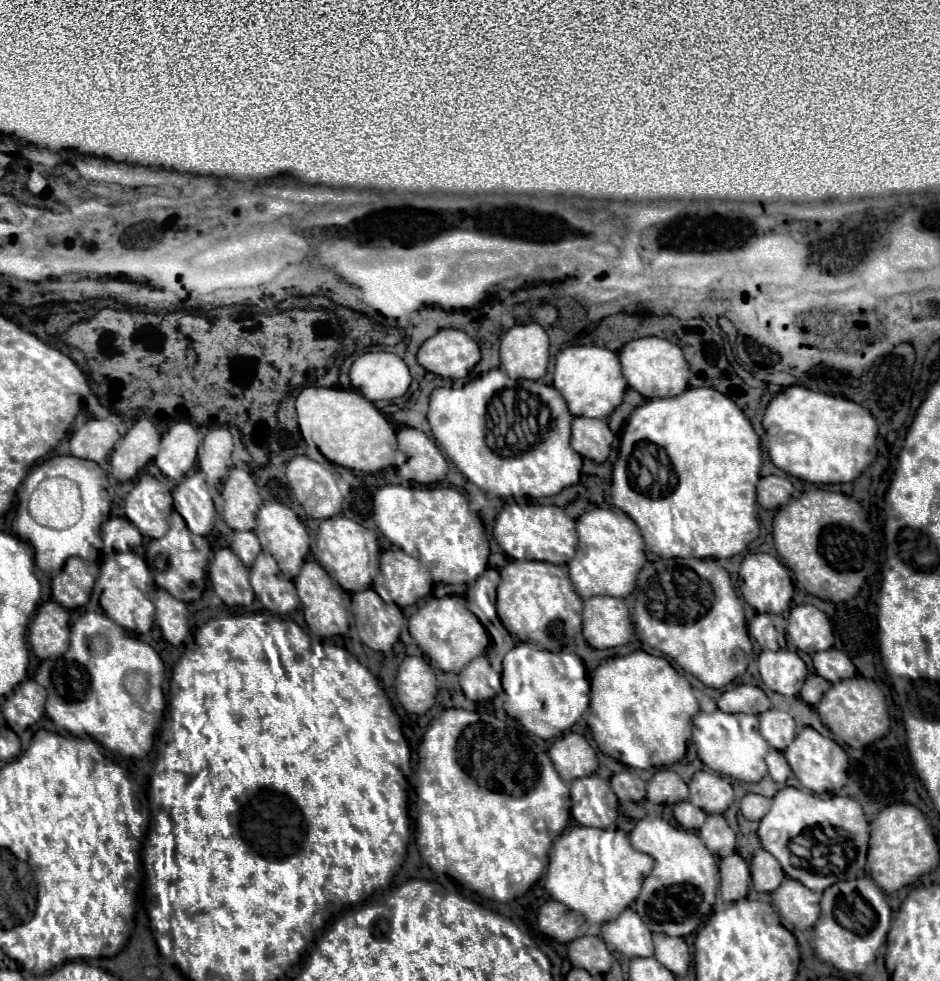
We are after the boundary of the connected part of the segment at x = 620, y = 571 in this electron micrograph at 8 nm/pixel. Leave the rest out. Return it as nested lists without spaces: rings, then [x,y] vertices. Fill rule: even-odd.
[[[595,507],[590,512],[584,512],[578,520],[578,550],[576,556],[568,564],[570,578],[580,598],[588,596],[626,596],[634,590],[636,574],[646,562],[644,556],[644,540],[636,524],[622,514],[622,511]],[[612,530],[614,536],[608,532]]]

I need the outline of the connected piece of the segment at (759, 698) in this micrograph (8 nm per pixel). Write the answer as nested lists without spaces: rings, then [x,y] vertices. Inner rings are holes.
[[[746,684],[726,690],[716,704],[722,712],[744,712],[744,714],[760,714],[770,708],[768,696],[758,686]]]

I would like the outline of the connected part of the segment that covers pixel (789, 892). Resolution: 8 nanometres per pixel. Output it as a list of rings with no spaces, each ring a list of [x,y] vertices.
[[[786,878],[772,894],[772,904],[778,908],[780,916],[792,922],[798,930],[812,928],[820,916],[820,894],[792,878]]]

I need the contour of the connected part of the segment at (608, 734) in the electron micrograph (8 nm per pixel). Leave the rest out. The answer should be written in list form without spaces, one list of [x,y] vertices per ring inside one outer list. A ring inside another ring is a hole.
[[[644,650],[628,656],[607,658],[594,670],[590,680],[590,714],[588,726],[599,750],[614,760],[632,768],[656,768],[656,760],[664,760],[660,752],[672,752],[672,764],[686,754],[686,742],[690,738],[690,720],[700,710],[698,700],[692,694],[690,682],[680,676],[666,658],[646,654]]]

